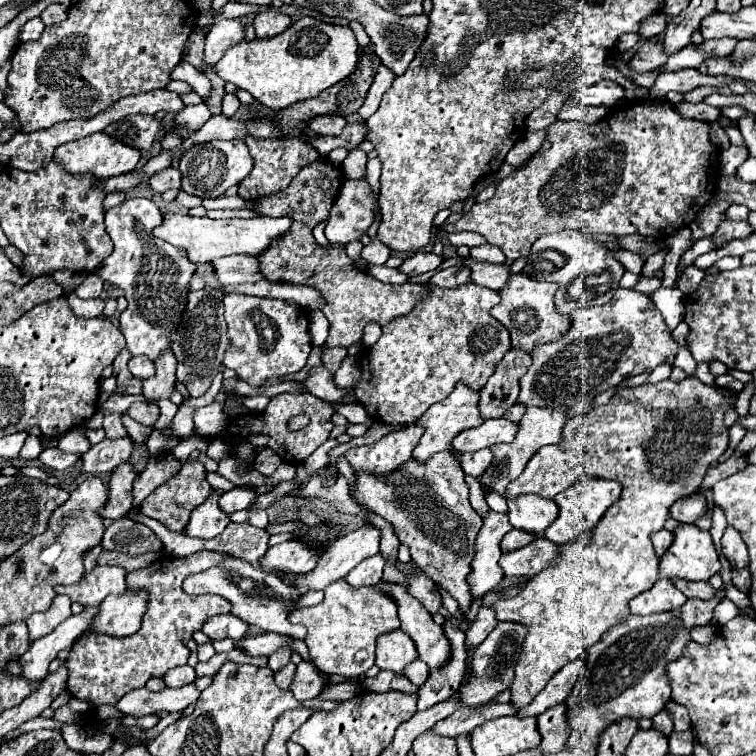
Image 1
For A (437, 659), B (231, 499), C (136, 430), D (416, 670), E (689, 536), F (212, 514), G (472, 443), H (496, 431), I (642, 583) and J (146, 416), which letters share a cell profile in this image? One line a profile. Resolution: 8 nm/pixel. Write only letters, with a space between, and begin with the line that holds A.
A
B
C
D
E
F
G H
I
J

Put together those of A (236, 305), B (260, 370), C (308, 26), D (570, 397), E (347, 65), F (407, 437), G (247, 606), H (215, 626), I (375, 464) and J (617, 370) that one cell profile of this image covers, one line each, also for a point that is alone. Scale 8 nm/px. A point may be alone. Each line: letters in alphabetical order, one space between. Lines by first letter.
A B
C E
D J
F I
G
H

